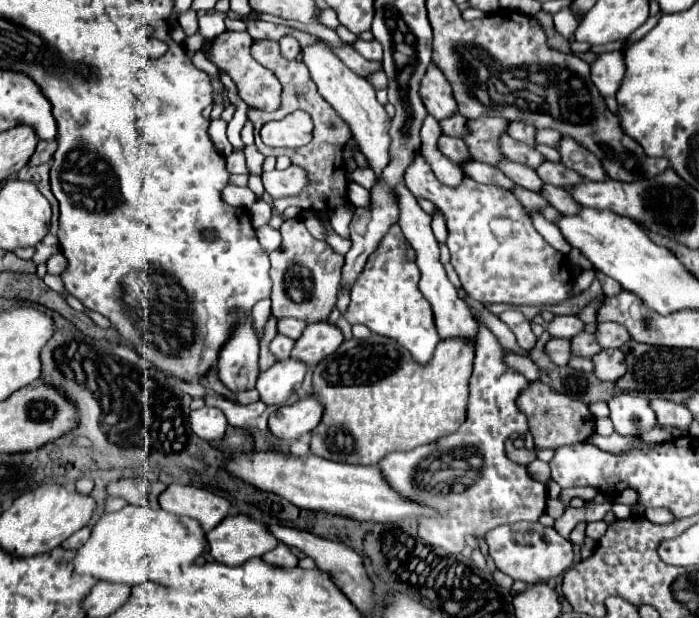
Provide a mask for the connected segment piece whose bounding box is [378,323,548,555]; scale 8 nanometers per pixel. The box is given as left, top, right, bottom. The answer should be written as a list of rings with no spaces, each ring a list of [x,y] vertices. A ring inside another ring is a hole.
[[[480,323],[480,335],[476,341],[474,373],[470,377],[470,401],[468,419],[454,433],[440,441],[416,447],[412,451],[394,451],[380,459],[378,467],[388,485],[426,507],[438,509],[438,519],[418,519],[418,537],[432,547],[458,555],[466,543],[466,535],[486,535],[490,529],[516,521],[538,521],[546,509],[547,486],[534,481],[528,475],[526,465],[518,465],[506,457],[504,441],[510,435],[526,434],[527,417],[518,407],[518,395],[530,385],[530,381],[516,369],[504,363],[504,349],[496,335]]]

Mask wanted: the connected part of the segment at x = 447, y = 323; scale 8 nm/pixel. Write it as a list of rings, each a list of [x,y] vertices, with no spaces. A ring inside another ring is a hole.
[[[394,187],[394,195],[396,195],[396,203],[400,209],[400,217],[398,217],[398,225],[404,233],[404,237],[408,239],[408,243],[412,245],[412,249],[416,251],[416,265],[420,269],[420,291],[424,293],[424,297],[430,301],[432,311],[434,311],[434,323],[438,329],[438,335],[442,339],[448,337],[464,337],[474,341],[476,333],[478,333],[478,323],[474,321],[468,305],[464,305],[464,301],[458,297],[456,287],[448,281],[444,267],[438,261],[438,243],[436,237],[430,229],[432,217],[428,213],[424,213],[416,201],[416,197],[406,189],[406,187]]]

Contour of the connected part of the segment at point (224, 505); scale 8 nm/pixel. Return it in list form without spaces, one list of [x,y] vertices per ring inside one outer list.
[[[168,485],[160,495],[160,507],[178,517],[190,517],[200,523],[204,531],[210,531],[230,513],[230,503],[206,489],[194,485]]]

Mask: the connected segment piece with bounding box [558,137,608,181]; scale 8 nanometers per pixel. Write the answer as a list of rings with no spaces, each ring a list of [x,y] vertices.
[[[562,137],[560,139],[558,153],[560,153],[560,163],[574,169],[584,179],[590,179],[590,181],[608,179],[608,175],[602,169],[598,157],[592,155],[586,147],[580,147],[580,143],[576,143],[572,137]]]

